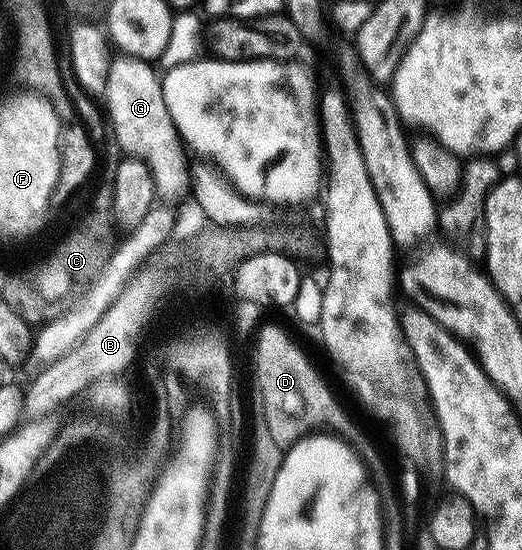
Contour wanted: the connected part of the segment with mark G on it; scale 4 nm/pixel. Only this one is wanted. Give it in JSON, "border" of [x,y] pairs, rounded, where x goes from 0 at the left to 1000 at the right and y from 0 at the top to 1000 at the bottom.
{"border":[[[251,102],[218,105],[197,184],[203,184],[201,209],[220,229],[220,253],[238,275],[236,282],[274,291],[289,311],[297,333],[299,356],[314,371],[343,373],[368,353],[366,305],[358,282],[360,269],[324,213],[322,191],[316,189],[312,153],[284,109],[257,107]]]}

